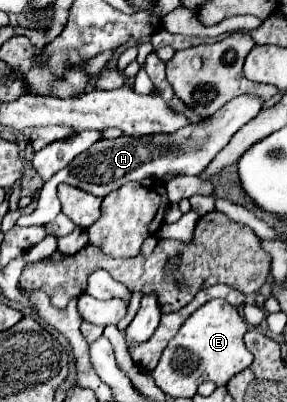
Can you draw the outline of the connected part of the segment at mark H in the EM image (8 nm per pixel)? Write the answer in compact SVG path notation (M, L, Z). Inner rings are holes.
M255 94L237 96L227 102L221 110L217 110L207 120L197 124L189 124L173 134L149 134L149 136L119 136L113 140L99 140L89 150L79 154L69 166L59 170L57 174L44 183L38 198L36 210L30 215L21 215L16 225L27 227L45 225L51 222L61 212L61 204L56 199L56 187L65 182L77 186L89 194L97 194L97 198L105 198L113 190L119 190L125 182L137 182L143 178L163 178L165 174L201 174L203 168L225 148L231 136L249 120L253 120L263 108L263 100Z

